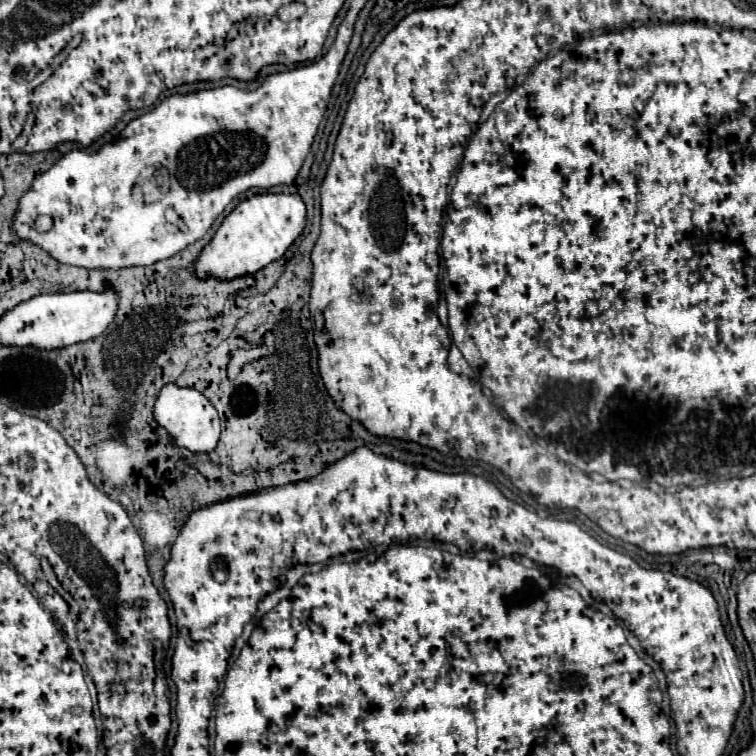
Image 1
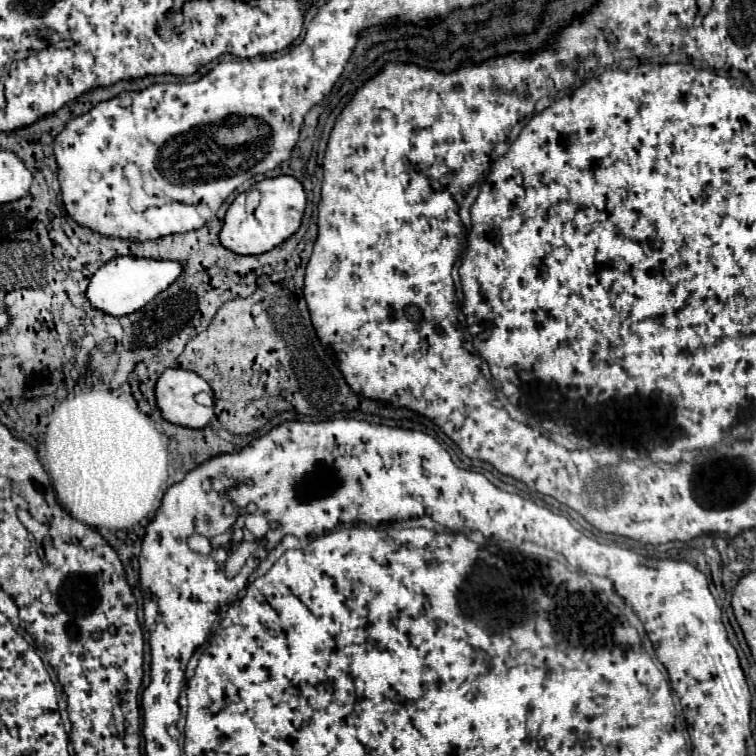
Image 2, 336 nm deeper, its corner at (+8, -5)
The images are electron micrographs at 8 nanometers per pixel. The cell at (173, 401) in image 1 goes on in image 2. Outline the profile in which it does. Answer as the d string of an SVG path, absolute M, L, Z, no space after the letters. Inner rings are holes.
M181 367L165 369L155 387L163 417L191 429L207 427L213 417L213 407L203 407L195 401L195 395L201 391L211 391L209 383L197 373Z

